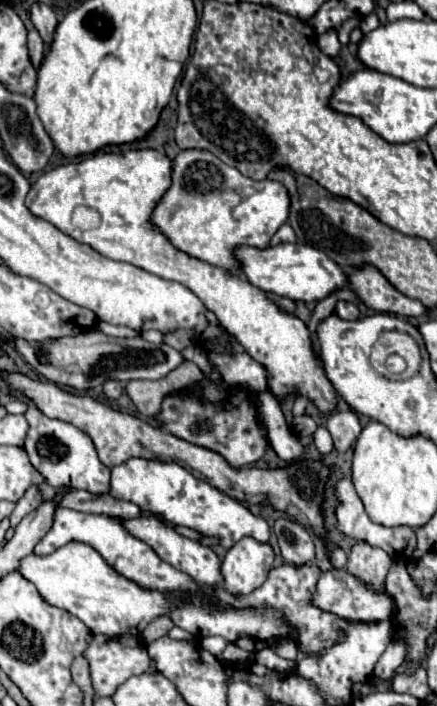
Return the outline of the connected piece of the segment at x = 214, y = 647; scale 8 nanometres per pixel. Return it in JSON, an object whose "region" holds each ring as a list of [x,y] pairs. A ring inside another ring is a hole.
{"region":[[[202,637],[200,643],[202,643],[202,647],[204,647],[206,651],[210,651],[214,657],[218,657],[218,655],[224,651],[224,647],[228,645],[222,637]]]}

